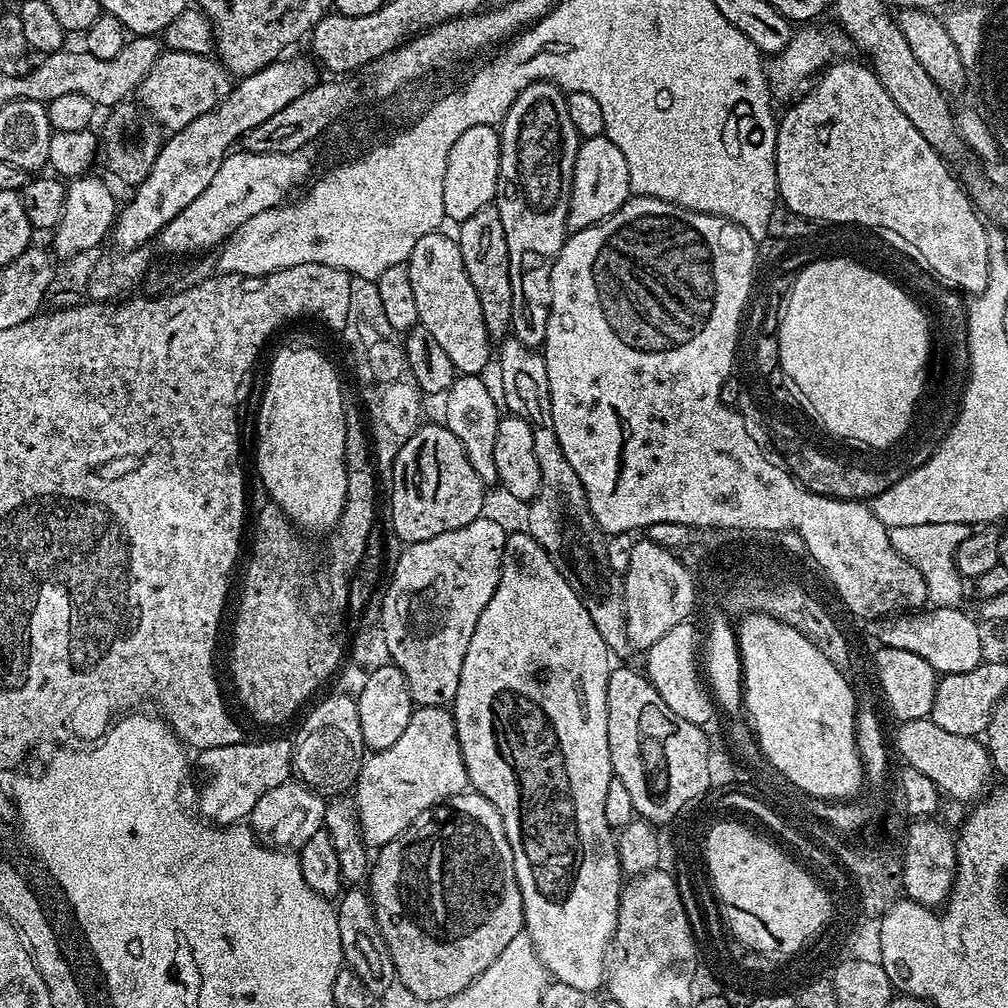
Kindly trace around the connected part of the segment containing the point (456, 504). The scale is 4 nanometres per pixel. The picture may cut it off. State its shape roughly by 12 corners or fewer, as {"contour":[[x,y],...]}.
{"contour":[[443,424],[392,462],[392,526],[405,545],[485,511],[486,485]]}

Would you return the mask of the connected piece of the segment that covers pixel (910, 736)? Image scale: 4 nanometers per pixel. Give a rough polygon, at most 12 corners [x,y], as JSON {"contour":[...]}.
{"contour":[[929,717],[903,721],[907,767],[960,803],[994,776],[987,745]]}

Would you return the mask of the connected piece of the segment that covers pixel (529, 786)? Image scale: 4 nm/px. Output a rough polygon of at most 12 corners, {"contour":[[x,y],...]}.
{"contour":[[509,531],[450,711],[553,981],[606,980],[606,642]]}

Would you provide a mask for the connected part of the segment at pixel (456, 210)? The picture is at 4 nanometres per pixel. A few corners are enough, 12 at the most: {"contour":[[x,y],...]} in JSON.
{"contour":[[458,134],[446,158],[442,206],[449,221],[496,199],[500,134]]}

